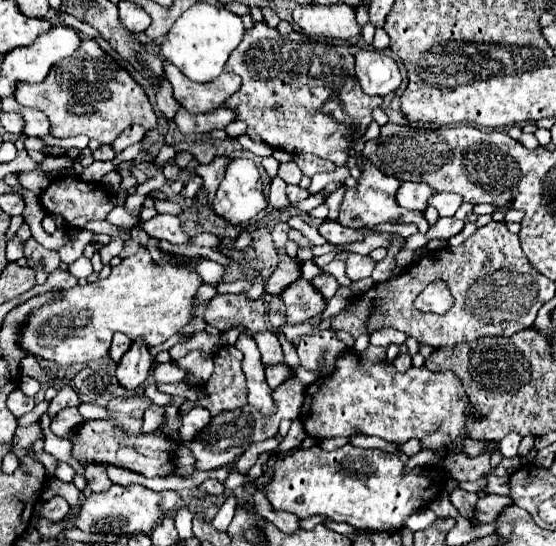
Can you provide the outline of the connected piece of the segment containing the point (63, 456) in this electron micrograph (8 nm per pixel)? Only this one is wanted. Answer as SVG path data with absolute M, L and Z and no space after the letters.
M46 413L41 415L40 425L45 433L44 450L55 456L59 461L71 465L76 474L84 476L85 466L71 457L72 445L70 441L53 435L53 432L50 430L50 422L51 420Z

